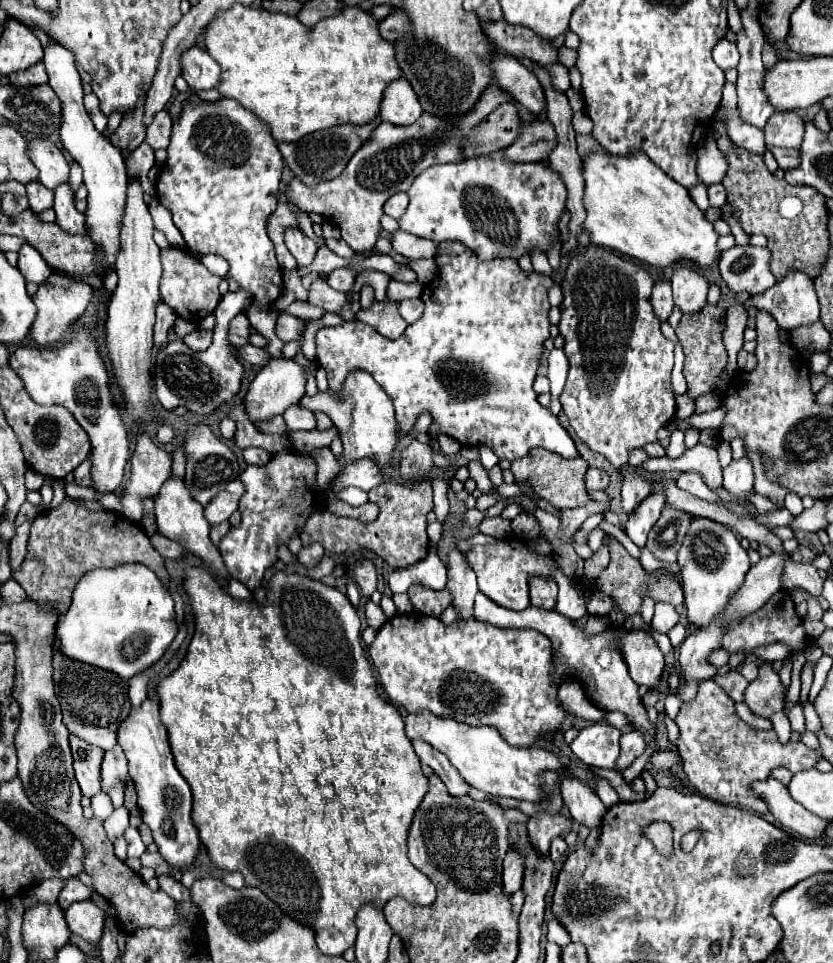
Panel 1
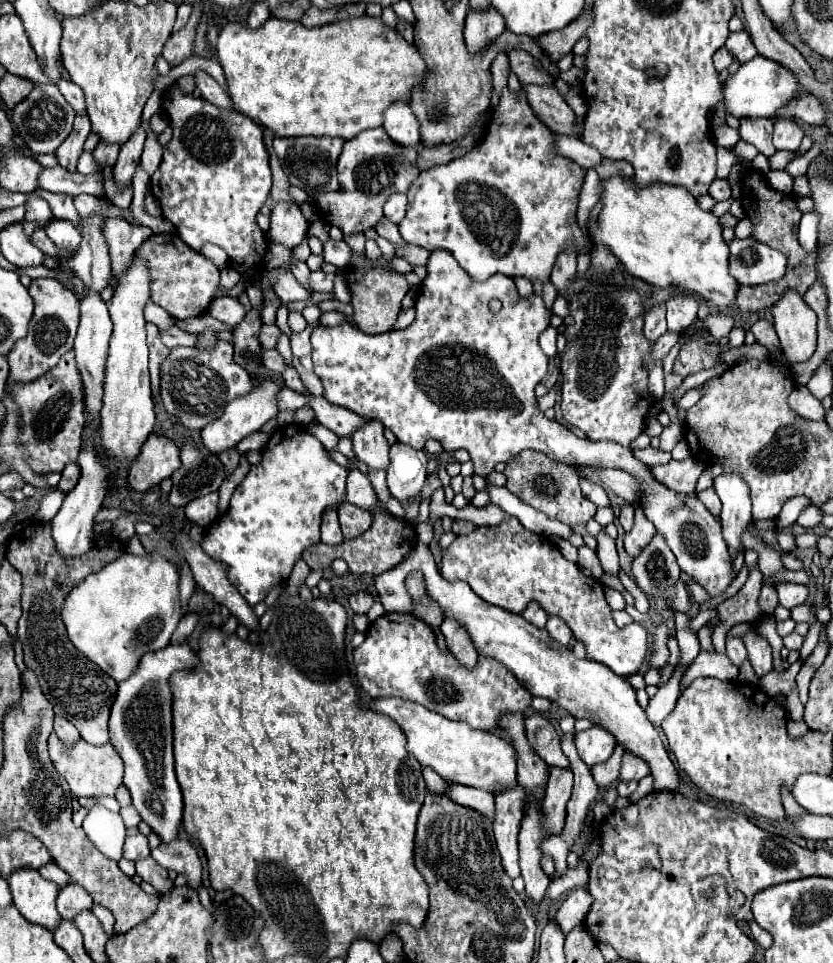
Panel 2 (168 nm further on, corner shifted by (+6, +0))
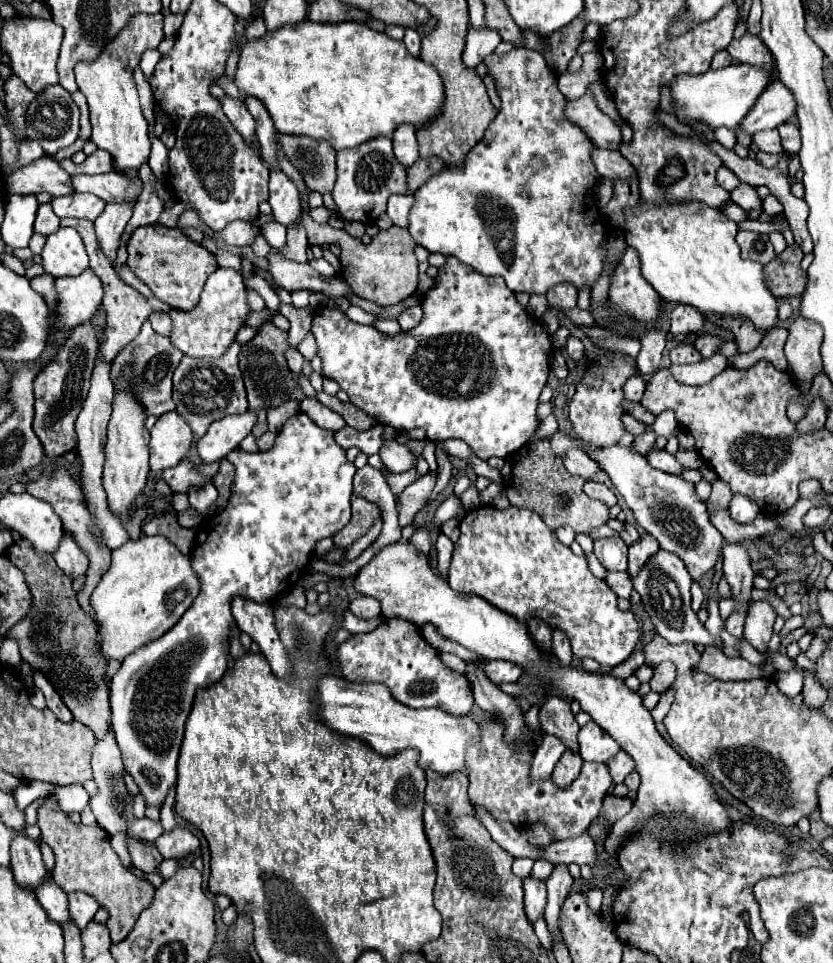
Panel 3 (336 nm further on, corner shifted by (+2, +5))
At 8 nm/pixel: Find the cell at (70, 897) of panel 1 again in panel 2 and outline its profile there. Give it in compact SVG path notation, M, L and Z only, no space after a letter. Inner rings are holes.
M77 883L65 885L57 895L57 911L63 919L73 919L79 911L91 909L91 905L93 905L91 895Z

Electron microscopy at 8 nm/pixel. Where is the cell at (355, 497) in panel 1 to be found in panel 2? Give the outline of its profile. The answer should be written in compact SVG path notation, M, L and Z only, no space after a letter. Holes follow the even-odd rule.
M353 469L347 477L347 502L371 512L371 507L377 503L377 495L367 475Z

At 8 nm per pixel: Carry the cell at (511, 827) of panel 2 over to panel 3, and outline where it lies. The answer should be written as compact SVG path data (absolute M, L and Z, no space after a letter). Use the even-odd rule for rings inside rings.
M545 734L541 744L535 750L535 756L533 756L531 778L533 780L547 780L547 778L551 778L555 762L561 758L561 754L565 750L567 750L567 746L557 736Z

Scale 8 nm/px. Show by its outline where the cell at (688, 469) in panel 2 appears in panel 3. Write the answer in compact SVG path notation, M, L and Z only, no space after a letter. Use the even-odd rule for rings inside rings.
M651 450L647 454L647 462L653 468L657 468L661 472L669 472L669 474L679 474L683 470L681 464L675 460L675 456L671 456L667 450Z

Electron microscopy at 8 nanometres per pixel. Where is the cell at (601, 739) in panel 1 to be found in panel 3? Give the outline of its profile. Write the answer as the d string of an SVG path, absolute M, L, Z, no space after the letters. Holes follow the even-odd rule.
M593 720L579 730L579 754L585 762L607 762L621 748Z

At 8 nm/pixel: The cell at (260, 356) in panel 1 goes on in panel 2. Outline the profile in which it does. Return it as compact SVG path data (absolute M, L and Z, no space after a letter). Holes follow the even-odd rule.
M263 349L261 351L261 365L267 369L267 371L271 371L271 373L281 373L283 371L283 367L285 367L285 361L283 361L283 357L277 353L277 349Z

